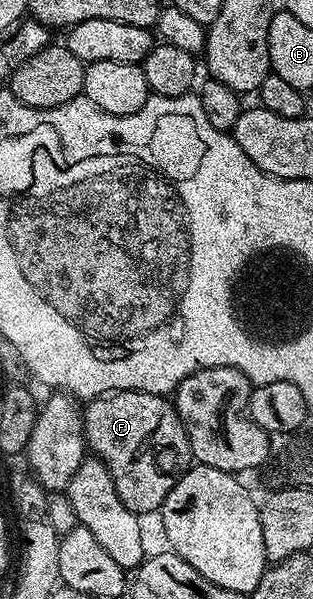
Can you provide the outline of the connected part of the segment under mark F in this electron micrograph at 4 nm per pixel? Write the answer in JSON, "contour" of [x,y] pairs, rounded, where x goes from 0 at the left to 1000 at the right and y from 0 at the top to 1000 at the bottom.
{"contour":[[[380,651],[294,666],[275,678],[265,696],[281,750],[342,775],[380,835],[444,861],[511,853],[534,821],[620,770],[562,676],[521,658]]]}

